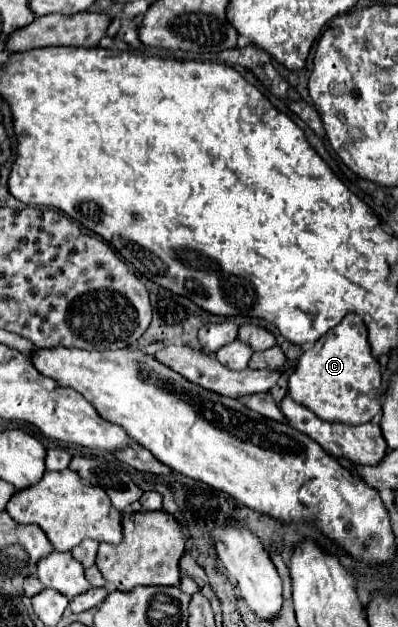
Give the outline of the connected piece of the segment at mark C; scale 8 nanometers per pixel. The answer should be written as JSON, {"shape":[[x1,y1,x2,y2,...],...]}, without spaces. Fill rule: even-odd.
{"shape":[[356,313,342,319,340,325,324,333,312,347,308,347,294,373,288,379,288,393,294,401,306,405,324,421,340,421,348,425,368,423,382,409,380,363,368,345,368,329]]}

